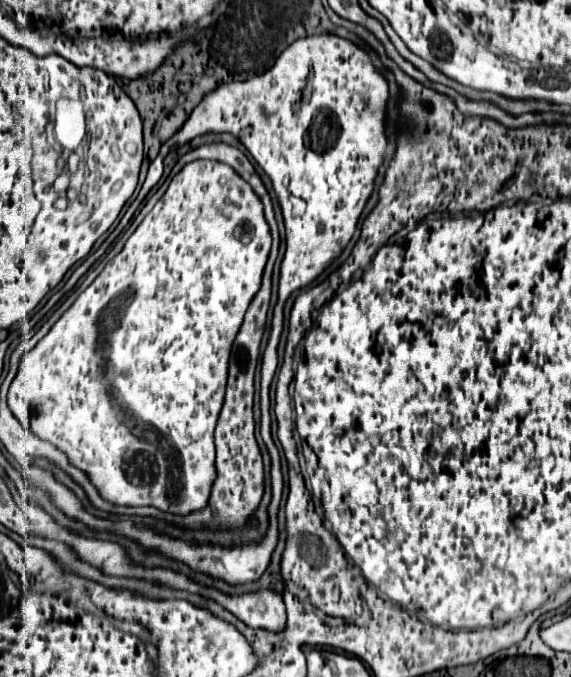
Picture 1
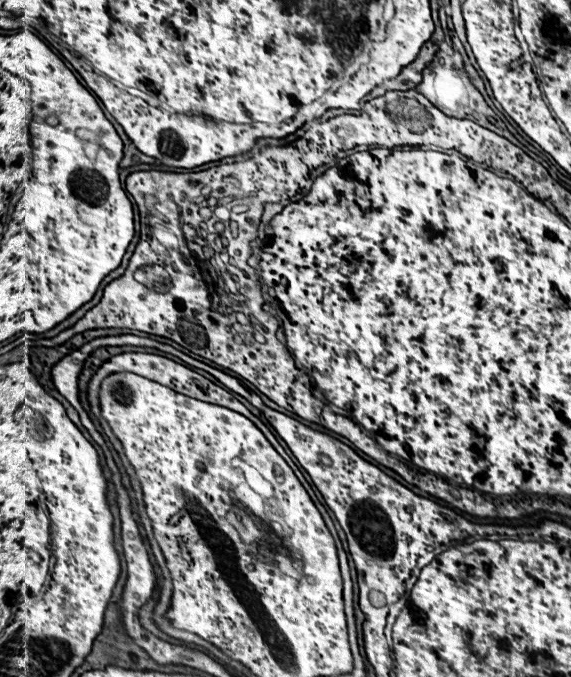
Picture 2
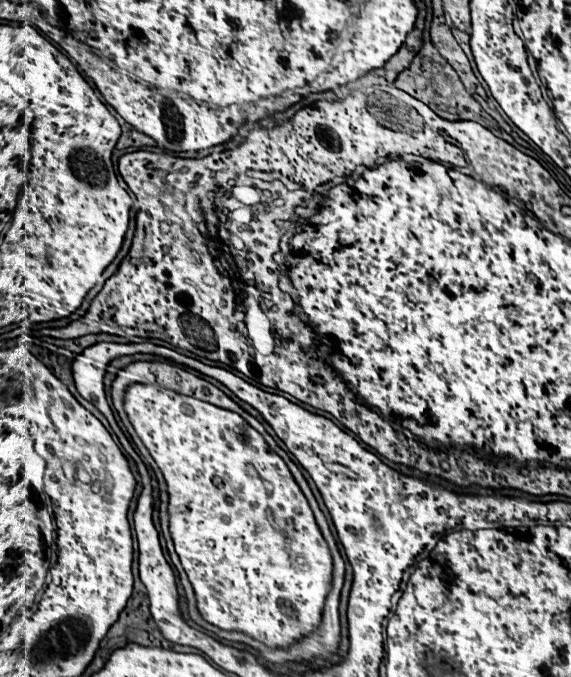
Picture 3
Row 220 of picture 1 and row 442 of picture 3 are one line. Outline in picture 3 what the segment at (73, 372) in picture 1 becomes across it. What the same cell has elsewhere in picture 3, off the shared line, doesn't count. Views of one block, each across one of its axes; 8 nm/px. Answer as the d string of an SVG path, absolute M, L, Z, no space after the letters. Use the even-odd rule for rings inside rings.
M130 384L124 392L122 398L122 406L124 412L134 428L134 432L138 434L138 438L142 440L142 444L146 446L146 450L150 452L150 456L154 458L154 462L158 464L160 472L164 474L166 486L168 486L168 520L170 520L170 536L174 540L174 548L176 554L180 556L182 568L188 574L188 580L196 592L196 608L202 614L202 618L214 626L218 626L220 630L228 630L228 632L242 632L262 644L266 644L268 648L290 648L294 642L302 640L304 636L310 636L312 632L316 632L322 624L322 612L324 612L324 602L326 602L326 594L330 592L330 582L332 582L332 556L328 550L326 540L320 534L320 528L314 520L314 514L308 506L306 496L302 494L300 486L296 484L294 476L290 474L288 466L284 464L284 460L266 444L266 440L262 438L260 432L256 432L240 414L218 408L214 404L196 400L192 396L182 396L176 394L172 390L166 388L158 388L152 384ZM236 488L240 490L240 494L246 494L246 500L236 498Z

